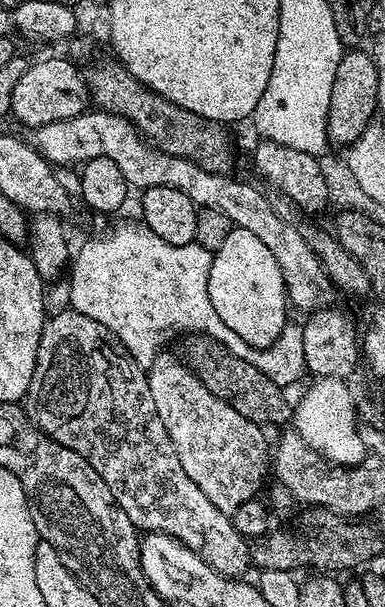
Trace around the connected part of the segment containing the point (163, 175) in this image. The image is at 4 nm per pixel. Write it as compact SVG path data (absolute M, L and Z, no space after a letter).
M88 109L82 115L68 121L56 121L52 125L33 128L32 145L52 165L74 165L79 161L108 157L108 161L116 161L120 173L124 173L126 182L134 189L147 187L171 187L180 189L200 209L217 209L228 217L234 227L248 229L248 233L260 237L264 245L268 245L272 257L280 265L280 273L284 277L286 294L289 302L294 303L303 313L311 313L321 308L330 294L335 294L336 288L324 273L322 263L308 249L304 237L296 233L296 229L284 217L279 217L272 209L267 192L245 183L242 179L233 179L230 175L221 175L215 169L207 169L198 163L193 163L185 157L176 157L164 153L158 147L152 147L142 134L134 128L134 124L122 115L113 115L110 111Z

